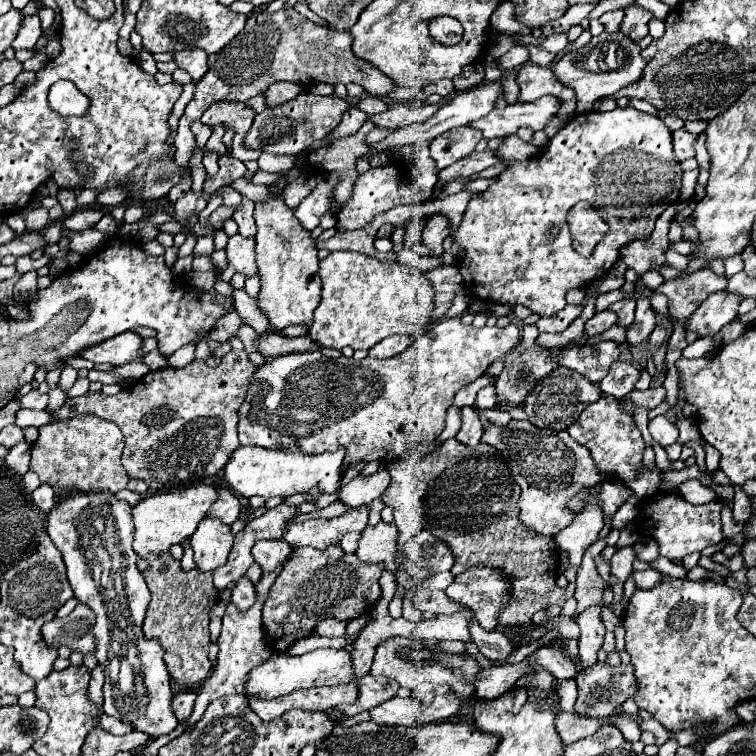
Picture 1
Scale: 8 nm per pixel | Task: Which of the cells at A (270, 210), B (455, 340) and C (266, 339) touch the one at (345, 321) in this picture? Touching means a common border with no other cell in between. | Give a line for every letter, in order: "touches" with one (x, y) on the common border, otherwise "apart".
A: touches (320, 293)
B: touches (426, 329)
C: touches (314, 339)

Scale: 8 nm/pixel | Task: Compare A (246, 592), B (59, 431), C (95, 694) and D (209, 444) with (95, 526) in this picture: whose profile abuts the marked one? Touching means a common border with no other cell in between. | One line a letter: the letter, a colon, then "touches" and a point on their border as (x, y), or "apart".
A: apart
B: touches (86, 492)
C: touches (103, 684)
D: apart

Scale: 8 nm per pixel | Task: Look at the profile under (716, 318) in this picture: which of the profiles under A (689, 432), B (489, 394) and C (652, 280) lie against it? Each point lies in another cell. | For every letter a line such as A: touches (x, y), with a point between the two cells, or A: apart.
A: apart
B: apart
C: apart

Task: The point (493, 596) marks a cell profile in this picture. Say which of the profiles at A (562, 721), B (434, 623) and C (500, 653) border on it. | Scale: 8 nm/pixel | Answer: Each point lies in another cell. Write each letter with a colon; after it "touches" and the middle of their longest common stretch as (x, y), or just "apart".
A: apart
B: touches (470, 608)
C: touches (484, 627)

